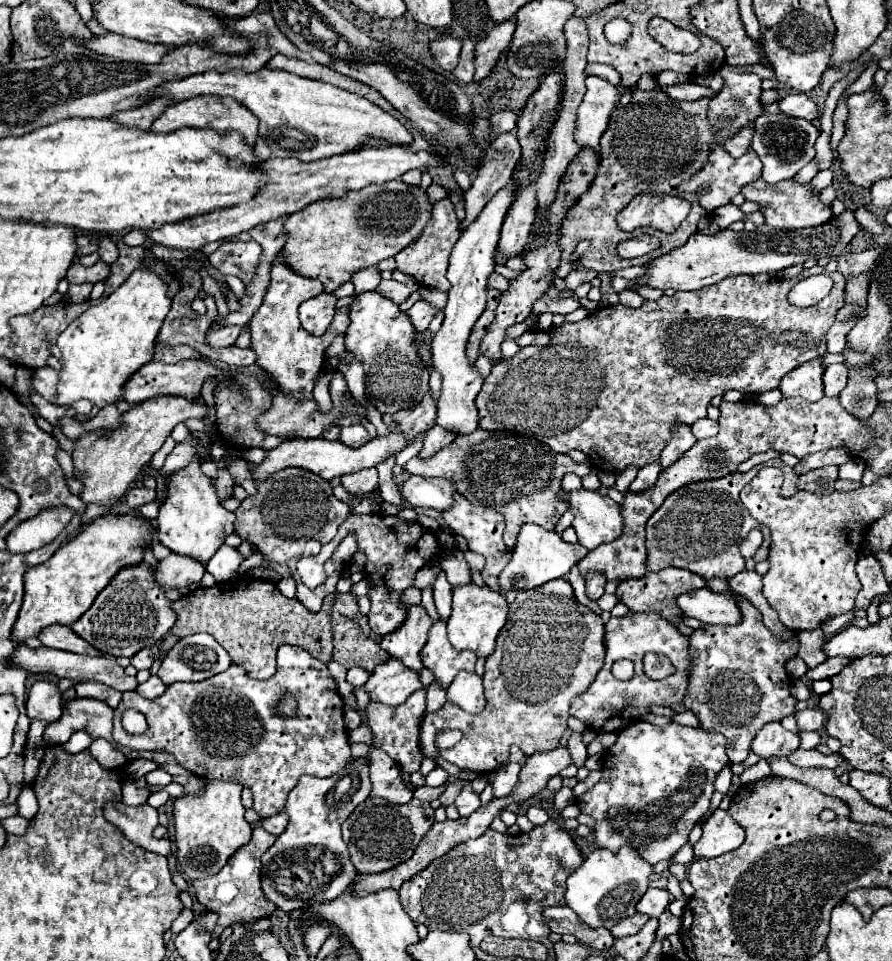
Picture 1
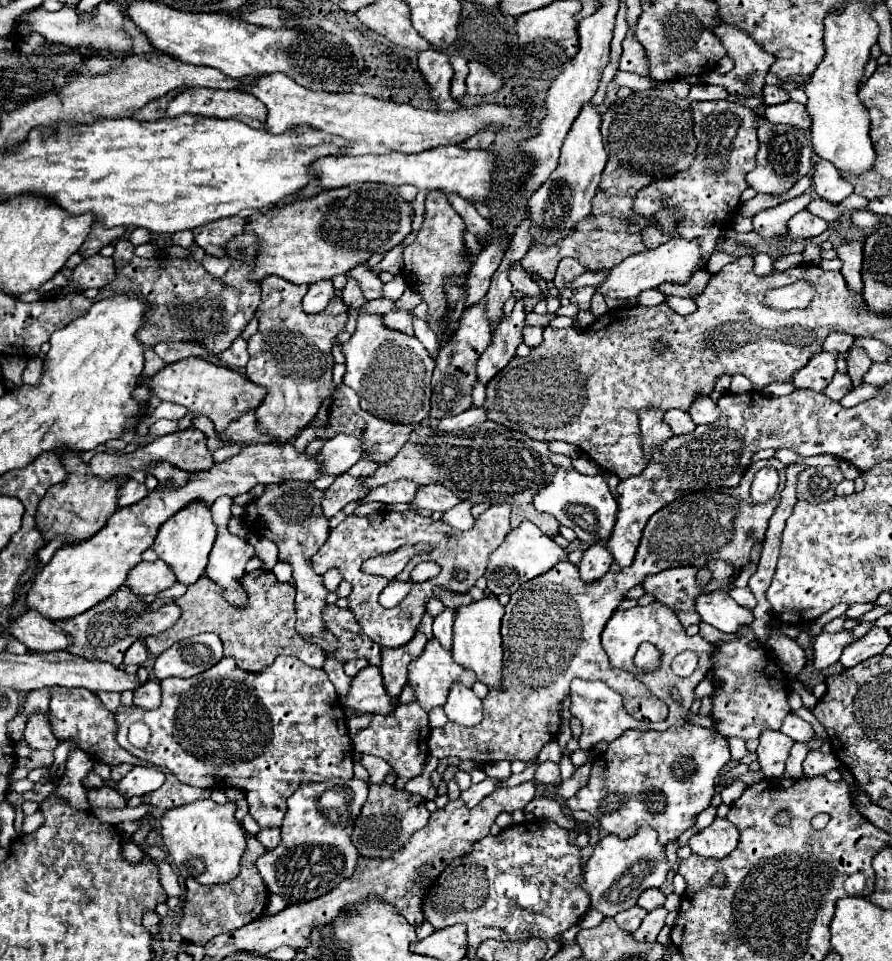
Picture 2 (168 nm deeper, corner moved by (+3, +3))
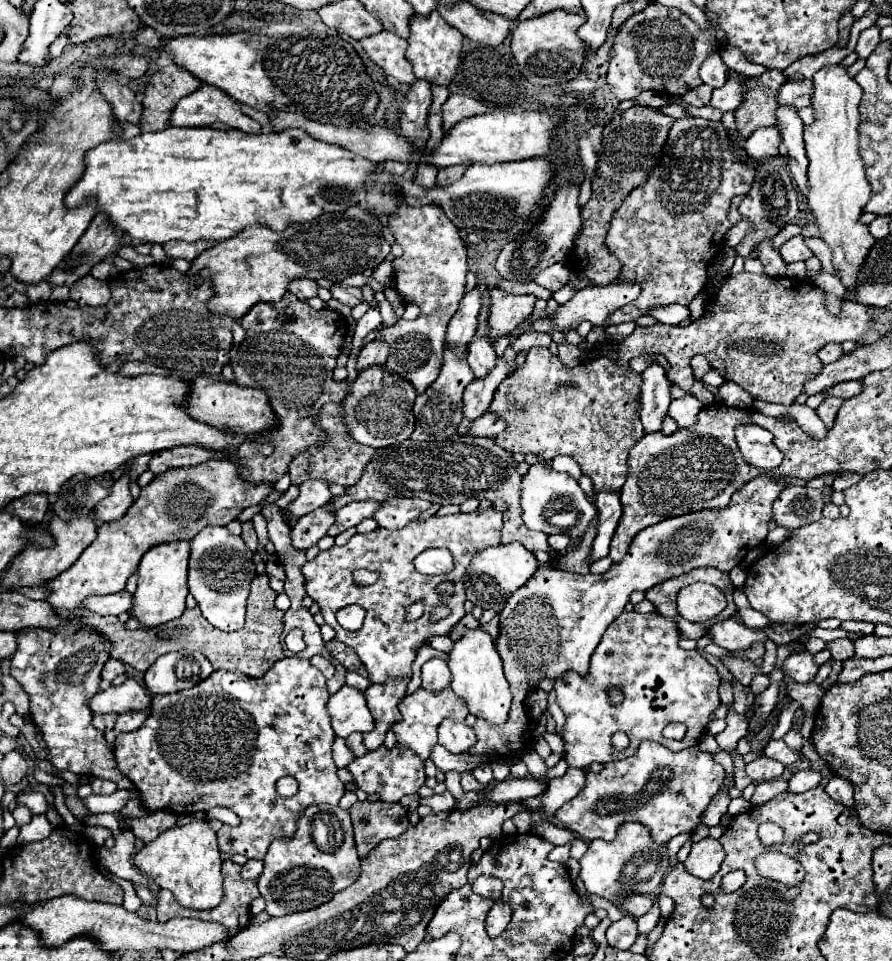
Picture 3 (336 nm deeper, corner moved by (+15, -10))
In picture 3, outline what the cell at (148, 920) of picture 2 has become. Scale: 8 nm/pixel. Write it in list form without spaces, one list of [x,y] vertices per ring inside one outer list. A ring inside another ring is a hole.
[[[103,871],[102,873],[113,882],[116,882],[117,884],[122,886],[122,889],[124,890],[124,900],[123,900],[124,908],[126,908],[130,912],[136,912],[141,907],[142,901],[137,896],[134,887],[132,885],[132,882],[118,878],[109,872]]]

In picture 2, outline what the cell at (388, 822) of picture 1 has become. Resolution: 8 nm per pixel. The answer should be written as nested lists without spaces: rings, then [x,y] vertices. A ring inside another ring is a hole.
[[[386,783],[370,785],[370,793],[362,807],[360,821],[356,825],[352,841],[354,841],[356,849],[360,851],[360,855],[388,857],[392,851],[400,849],[408,841],[408,835],[422,829],[426,825],[428,817],[430,817],[430,813],[424,807],[424,797],[412,795],[404,789],[396,789]]]

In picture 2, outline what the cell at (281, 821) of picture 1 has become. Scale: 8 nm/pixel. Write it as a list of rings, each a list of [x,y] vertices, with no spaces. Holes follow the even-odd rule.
[[[262,829],[256,839],[264,845],[266,851],[272,851],[276,849],[276,845],[280,843],[280,829]]]

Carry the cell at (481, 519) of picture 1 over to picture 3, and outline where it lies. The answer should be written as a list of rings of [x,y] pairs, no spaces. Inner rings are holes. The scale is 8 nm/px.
[[[390,498],[374,514],[374,520],[382,528],[398,530],[398,528],[404,528],[408,522],[416,520],[428,508],[430,508],[430,502],[420,500],[420,498]]]

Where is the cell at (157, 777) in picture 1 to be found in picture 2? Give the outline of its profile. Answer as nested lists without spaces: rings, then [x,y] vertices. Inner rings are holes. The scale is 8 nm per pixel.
[[[134,767],[124,779],[120,779],[114,789],[130,799],[130,797],[142,797],[146,793],[152,793],[162,787],[164,773],[160,773],[156,767]]]

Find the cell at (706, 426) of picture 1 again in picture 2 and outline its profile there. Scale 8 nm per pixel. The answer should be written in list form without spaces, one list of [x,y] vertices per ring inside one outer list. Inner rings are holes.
[[[700,395],[692,401],[688,413],[690,413],[690,417],[696,425],[704,425],[704,423],[710,423],[710,421],[716,421],[718,405],[708,395]]]

